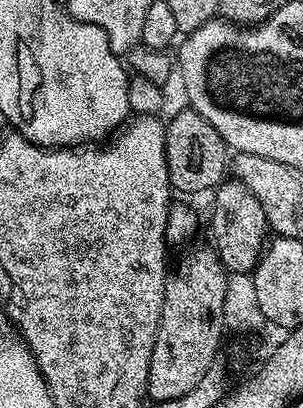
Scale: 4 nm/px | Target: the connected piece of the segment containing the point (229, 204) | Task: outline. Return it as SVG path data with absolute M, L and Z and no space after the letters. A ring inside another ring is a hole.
M232 177L215 188L216 208L212 211L212 240L210 246L216 252L225 272L231 273L233 276L244 275L255 271L260 263L260 258L264 255L264 249L270 239L270 228L266 213L262 213L262 204L258 202L258 197L254 197L254 193L250 193L250 189L246 189L246 185L242 185L240 180Z

